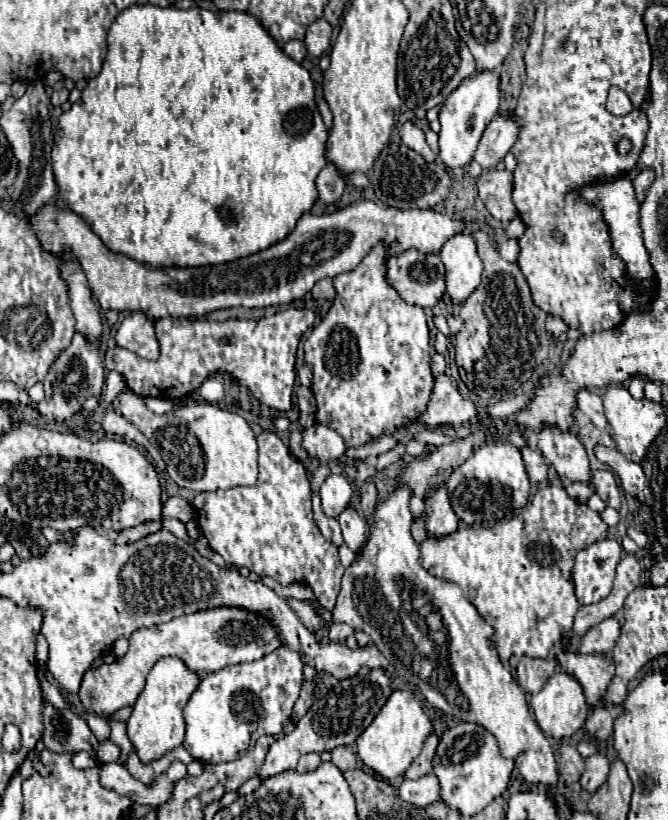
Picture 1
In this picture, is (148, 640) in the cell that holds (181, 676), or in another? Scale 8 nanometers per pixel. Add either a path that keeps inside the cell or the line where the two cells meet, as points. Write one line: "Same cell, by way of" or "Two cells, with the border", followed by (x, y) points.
Two cells, with the border (132, 706), (145, 686), (147, 675), (149, 675), (159, 659), (165, 657), (181, 658), (190, 670), (196, 671), (201, 675)

